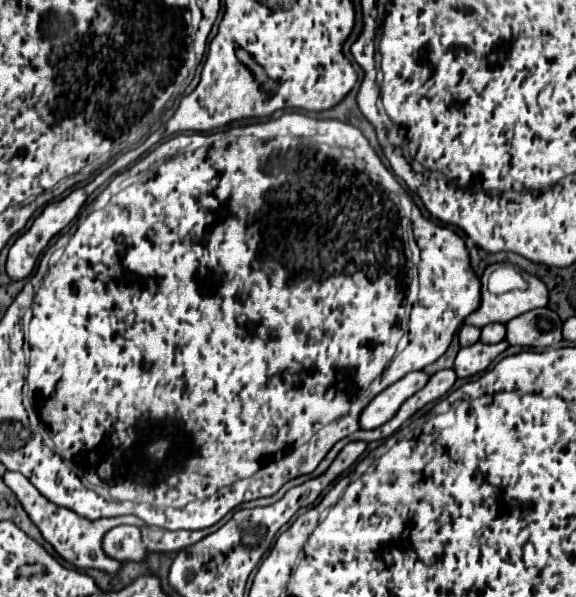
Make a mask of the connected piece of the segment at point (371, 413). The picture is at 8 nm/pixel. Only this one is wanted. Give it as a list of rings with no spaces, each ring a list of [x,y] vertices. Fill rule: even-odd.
[[[420,370],[420,372],[410,372],[408,376],[404,376],[404,380],[398,380],[396,384],[388,386],[384,392],[380,392],[380,396],[376,396],[368,404],[368,408],[364,408],[360,416],[360,426],[364,430],[372,430],[392,420],[394,414],[400,410],[400,406],[418,390],[422,390],[428,384],[428,380],[430,376]]]

